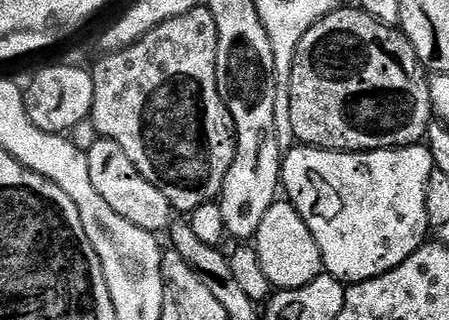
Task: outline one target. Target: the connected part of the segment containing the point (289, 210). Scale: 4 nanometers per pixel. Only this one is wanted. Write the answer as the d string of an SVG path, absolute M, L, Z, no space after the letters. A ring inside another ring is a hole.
M287 201L274 202L270 209L266 209L266 217L262 217L262 225L258 225L254 246L262 273L266 273L273 288L281 291L310 285L310 281L317 279L324 271L324 262L318 241L314 241L314 233L310 233L306 221L302 221L298 209L294 209Z

